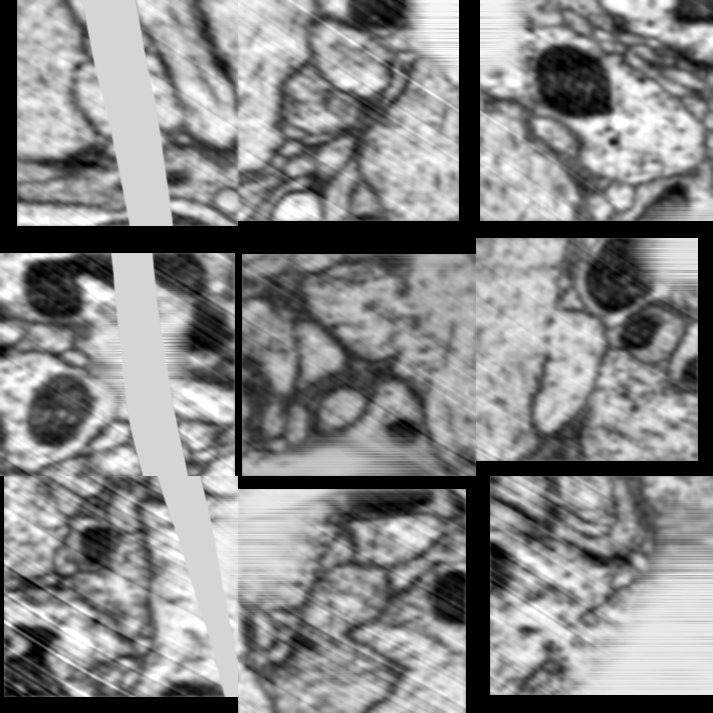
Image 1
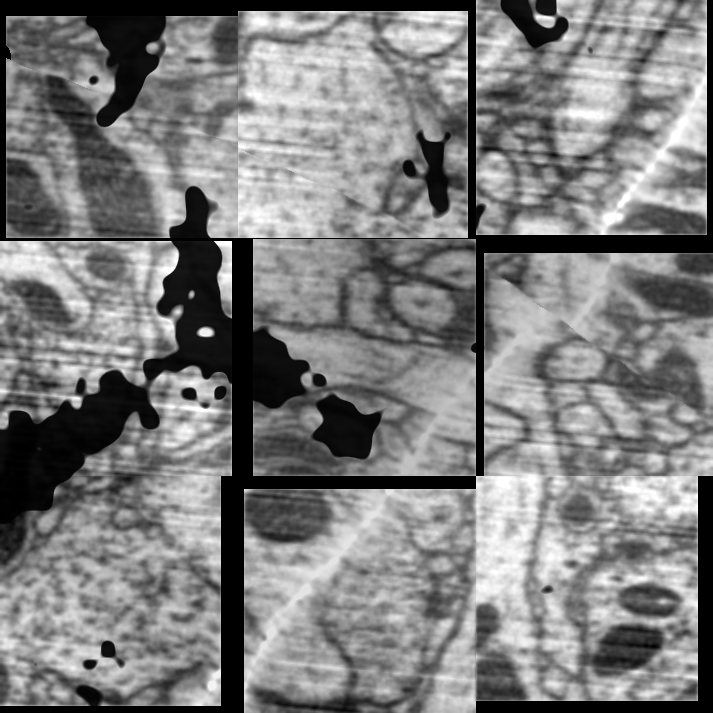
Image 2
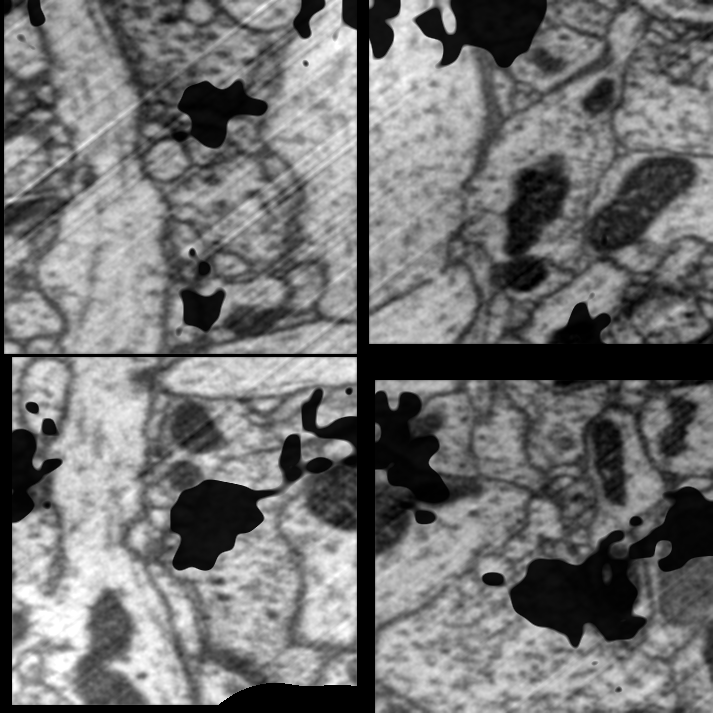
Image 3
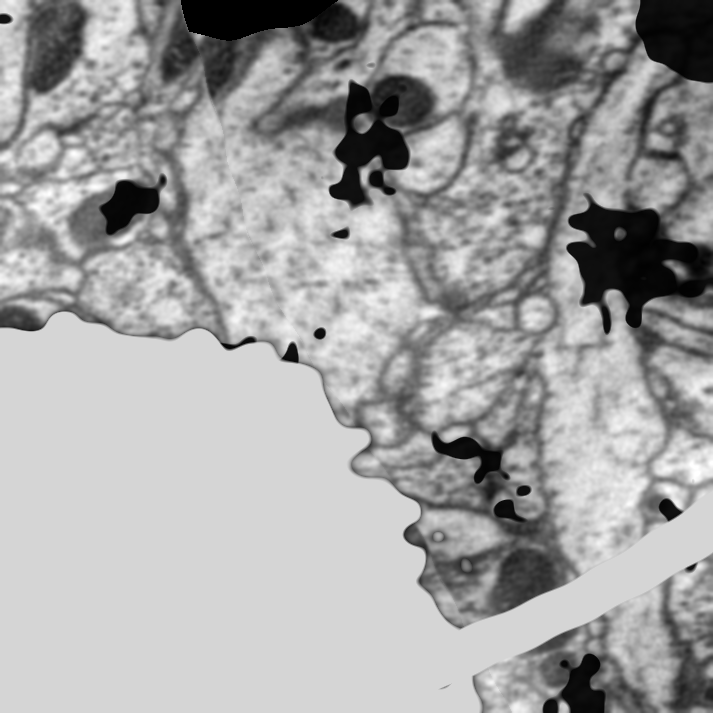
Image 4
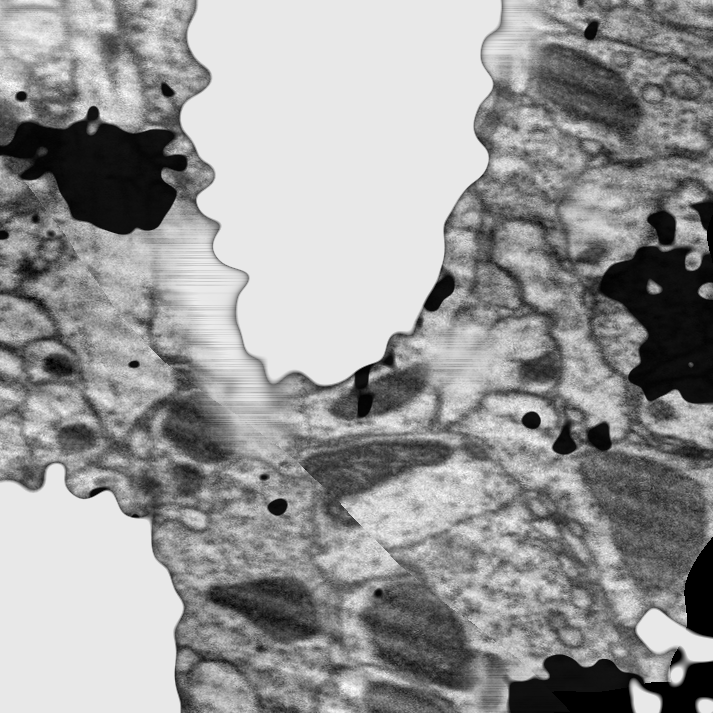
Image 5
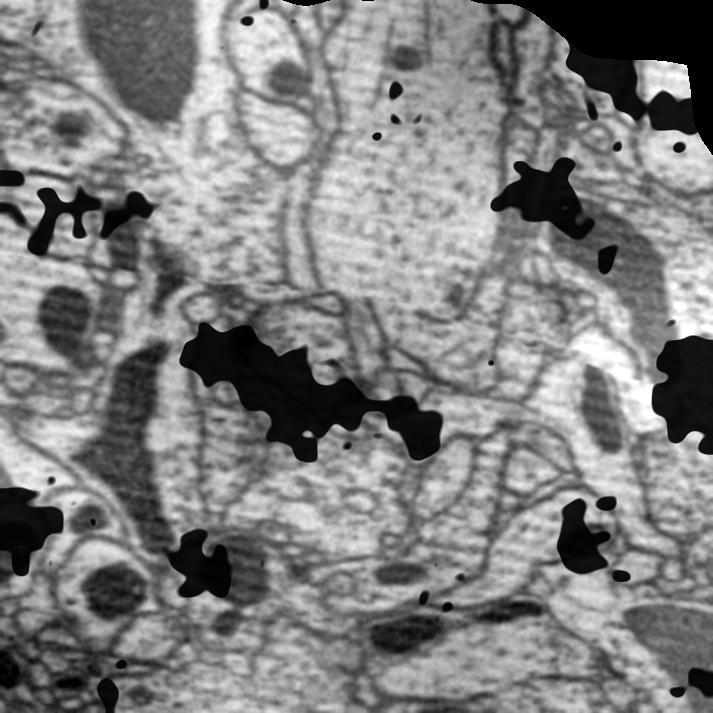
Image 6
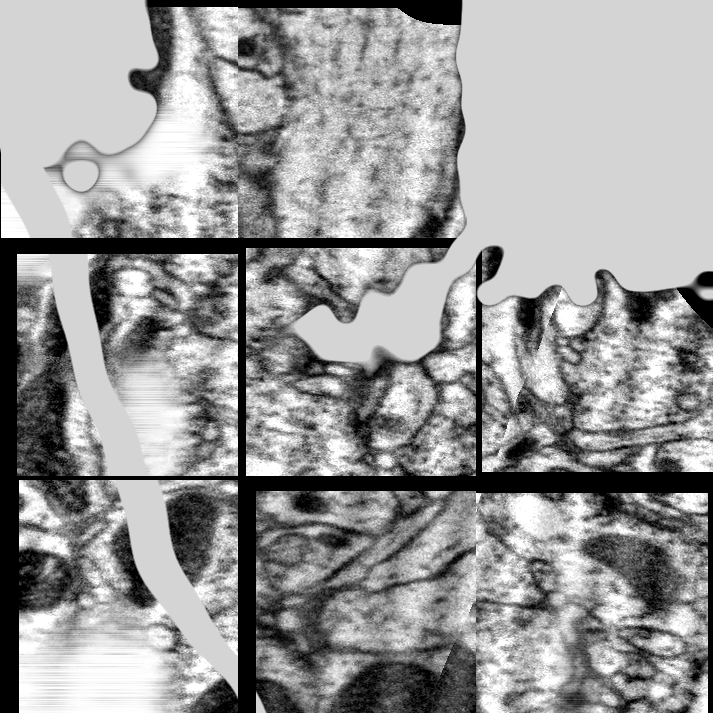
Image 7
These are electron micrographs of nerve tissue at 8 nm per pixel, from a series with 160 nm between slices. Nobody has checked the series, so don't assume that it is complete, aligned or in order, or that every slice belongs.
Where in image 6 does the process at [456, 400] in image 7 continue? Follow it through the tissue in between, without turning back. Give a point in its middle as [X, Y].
[524, 471]

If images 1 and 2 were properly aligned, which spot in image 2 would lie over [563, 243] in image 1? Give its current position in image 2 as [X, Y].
[173, 180]

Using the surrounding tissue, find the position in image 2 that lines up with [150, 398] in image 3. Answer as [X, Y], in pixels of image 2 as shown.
[489, 445]

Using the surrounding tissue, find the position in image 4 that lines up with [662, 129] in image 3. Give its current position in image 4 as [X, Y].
[13, 284]

